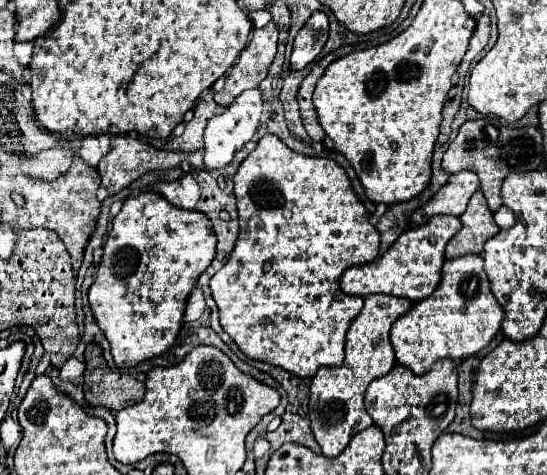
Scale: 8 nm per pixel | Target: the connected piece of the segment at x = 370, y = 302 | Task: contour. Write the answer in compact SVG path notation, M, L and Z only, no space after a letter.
M370 294L364 298L364 308L362 312L352 320L348 334L346 334L346 360L340 368L320 368L316 372L316 376L312 378L312 386L310 386L310 404L308 404L308 418L312 422L312 434L316 438L316 442L322 448L322 454L328 458L338 456L350 442L350 438L358 432L362 432L364 428L368 428L372 424L370 414L364 408L364 392L368 388L368 384L380 376L386 376L392 368L394 368L394 350L390 344L390 328L392 324L406 314L406 310L410 310L412 302L406 298L396 298L396 296L386 296L386 294Z

